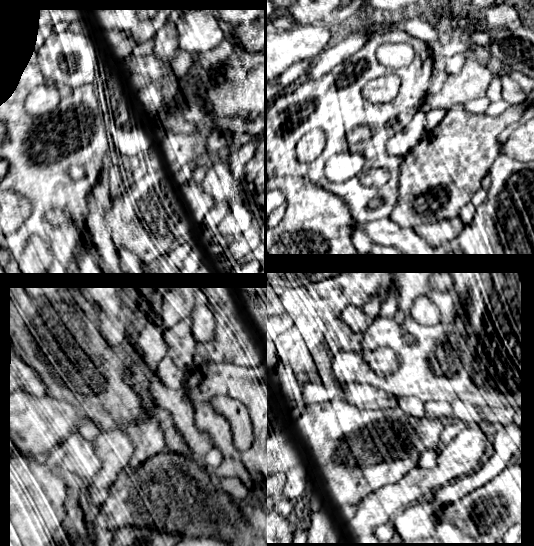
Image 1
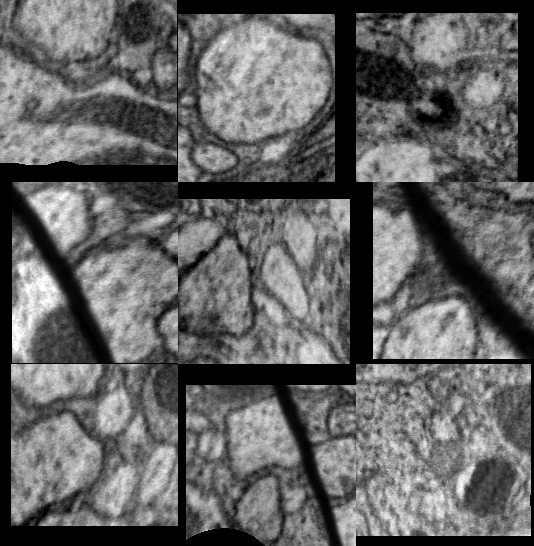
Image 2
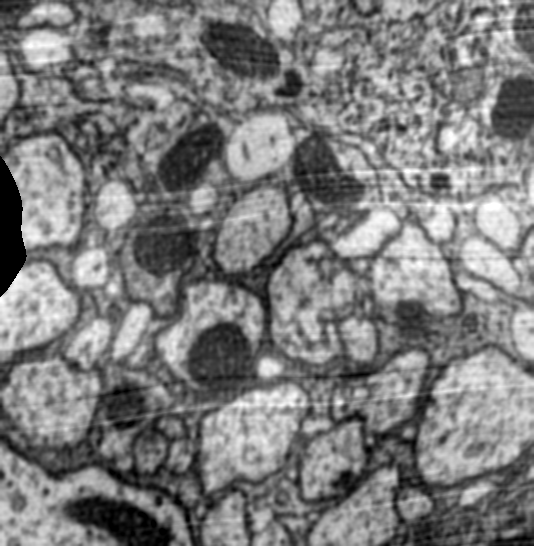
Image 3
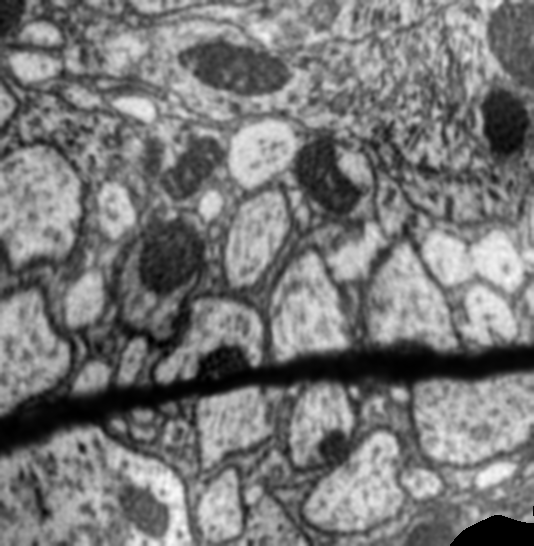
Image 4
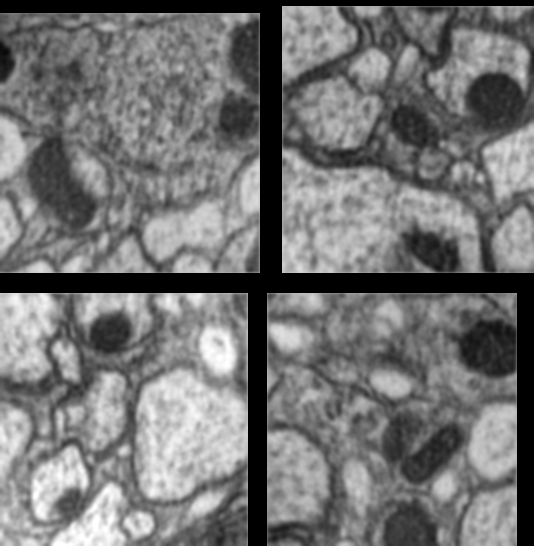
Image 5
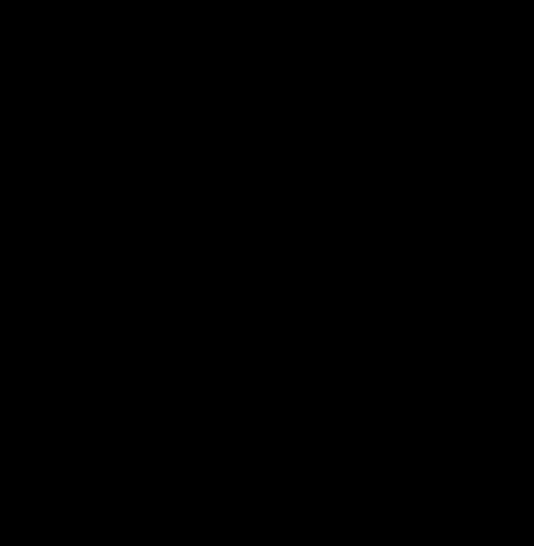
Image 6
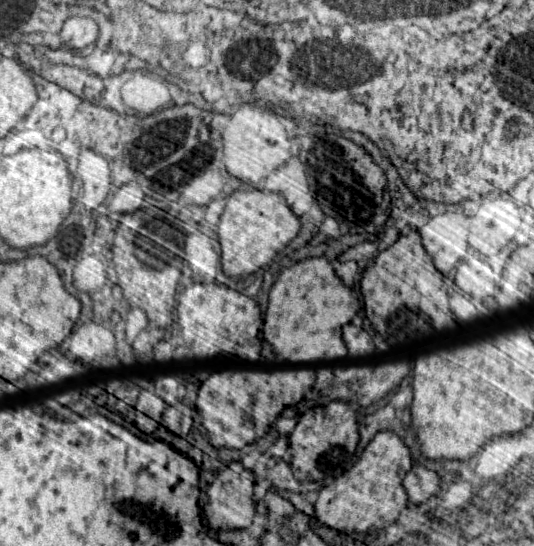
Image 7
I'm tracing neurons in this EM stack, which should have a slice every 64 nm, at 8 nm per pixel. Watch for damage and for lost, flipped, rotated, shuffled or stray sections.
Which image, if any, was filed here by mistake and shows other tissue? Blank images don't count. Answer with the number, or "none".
1

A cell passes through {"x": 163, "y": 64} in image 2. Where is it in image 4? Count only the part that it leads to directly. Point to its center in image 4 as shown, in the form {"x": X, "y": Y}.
{"x": 140, "y": 434}

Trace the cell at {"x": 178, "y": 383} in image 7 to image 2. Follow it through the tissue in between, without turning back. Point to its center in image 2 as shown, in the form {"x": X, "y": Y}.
{"x": 196, "y": 422}

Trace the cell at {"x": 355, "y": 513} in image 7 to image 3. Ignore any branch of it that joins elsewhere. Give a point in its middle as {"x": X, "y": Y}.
{"x": 367, "y": 520}

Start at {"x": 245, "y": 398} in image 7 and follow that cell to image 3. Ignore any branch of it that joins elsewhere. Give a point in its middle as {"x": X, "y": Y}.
{"x": 251, "y": 437}

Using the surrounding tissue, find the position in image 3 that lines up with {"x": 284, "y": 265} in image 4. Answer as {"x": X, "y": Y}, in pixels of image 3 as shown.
{"x": 285, "y": 251}

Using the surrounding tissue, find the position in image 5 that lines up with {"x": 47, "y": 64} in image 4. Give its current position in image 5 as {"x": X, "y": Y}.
{"x": 306, "y": 333}

